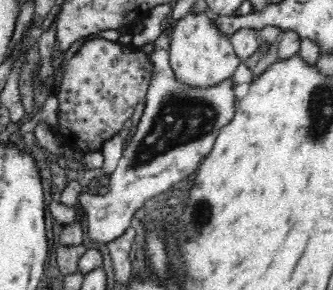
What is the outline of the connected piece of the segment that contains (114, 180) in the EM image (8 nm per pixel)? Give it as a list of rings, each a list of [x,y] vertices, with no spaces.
[[[154,49],[149,53],[152,60],[153,74],[149,81],[150,87],[145,95],[145,109],[136,137],[130,139],[130,143],[123,149],[123,156],[120,158],[114,172],[109,175],[108,192],[101,194],[92,194],[86,191],[78,193],[77,201],[81,204],[88,233],[94,243],[108,243],[120,237],[128,227],[135,213],[144,206],[144,203],[160,193],[176,185],[178,181],[183,181],[190,173],[203,163],[202,159],[210,154],[212,147],[218,137],[220,129],[224,125],[231,123],[234,118],[234,84],[228,78],[228,81],[222,80],[210,87],[192,87],[178,82],[169,63],[169,55],[166,49]]]

